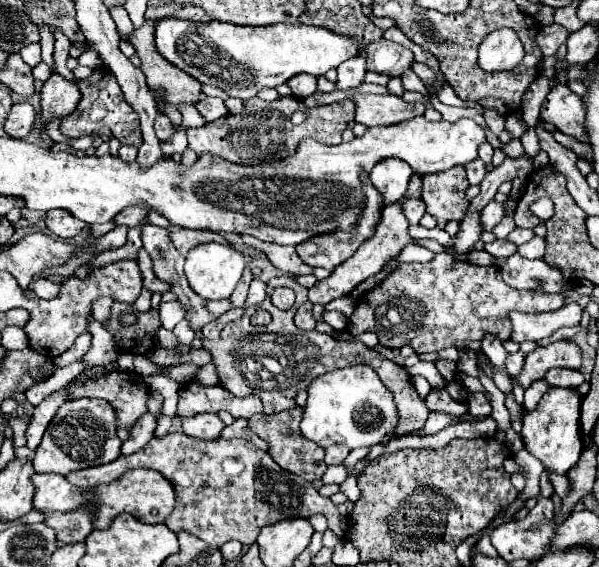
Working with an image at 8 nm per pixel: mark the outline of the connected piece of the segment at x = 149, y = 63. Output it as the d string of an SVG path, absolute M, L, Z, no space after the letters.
M144 21L144 25L142 25L140 29L136 29L136 31L130 35L128 41L136 47L136 55L138 55L140 61L142 61L140 69L142 69L144 75L146 75L148 87L150 87L156 95L160 95L162 113L168 115L174 125L180 125L182 113L178 111L178 107L184 105L184 103L196 105L196 103L198 103L198 97L200 97L200 93L202 93L202 83L200 83L198 79L194 79L192 75L184 73L182 69L174 67L172 63L168 63L168 61L164 61L164 59L160 57L156 45L154 45L154 21Z

